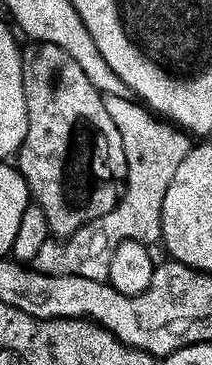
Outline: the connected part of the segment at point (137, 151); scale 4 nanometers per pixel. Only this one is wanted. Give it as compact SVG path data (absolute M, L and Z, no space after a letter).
M103 94L106 111L122 135L122 143L128 160L128 180L120 202L106 215L91 221L69 237L50 239L42 243L34 268L39 273L50 275L82 275L82 279L107 281L110 259L118 243L123 241L143 241L145 243L161 240L162 205L166 199L166 189L174 183L182 159L186 159L190 148L189 134L183 129L161 119L151 109L131 96Z

